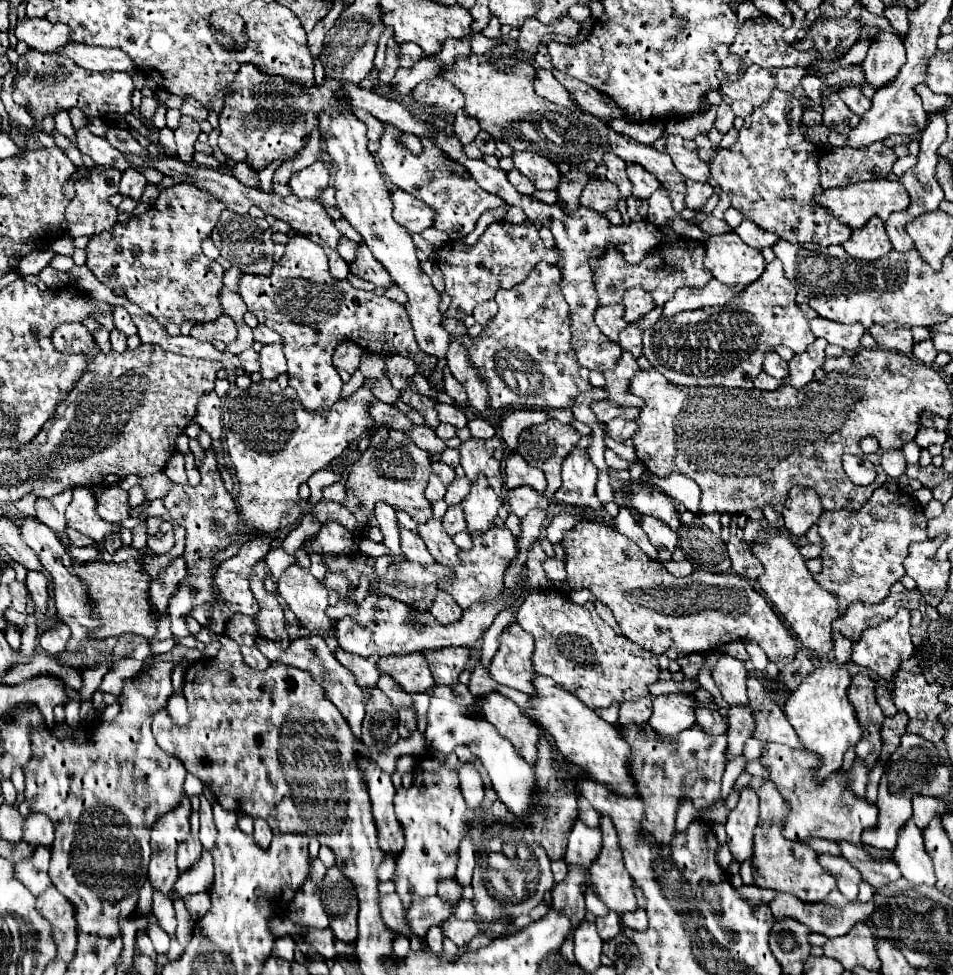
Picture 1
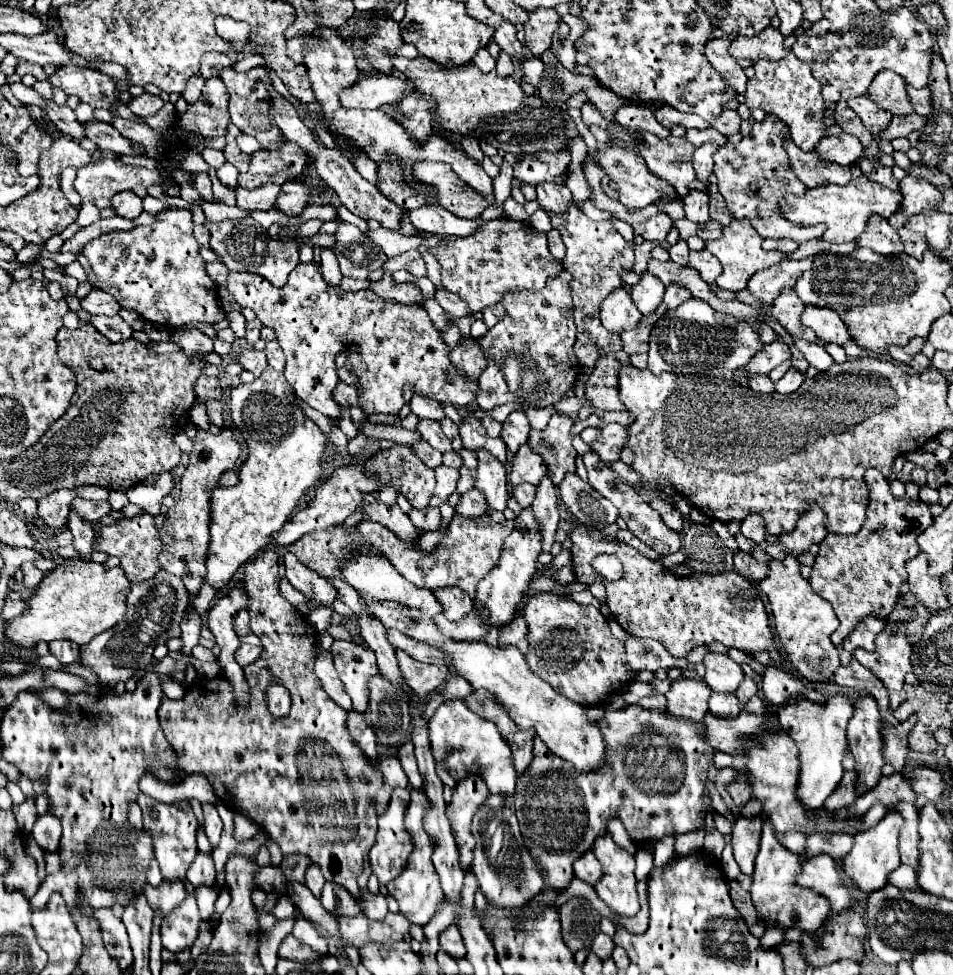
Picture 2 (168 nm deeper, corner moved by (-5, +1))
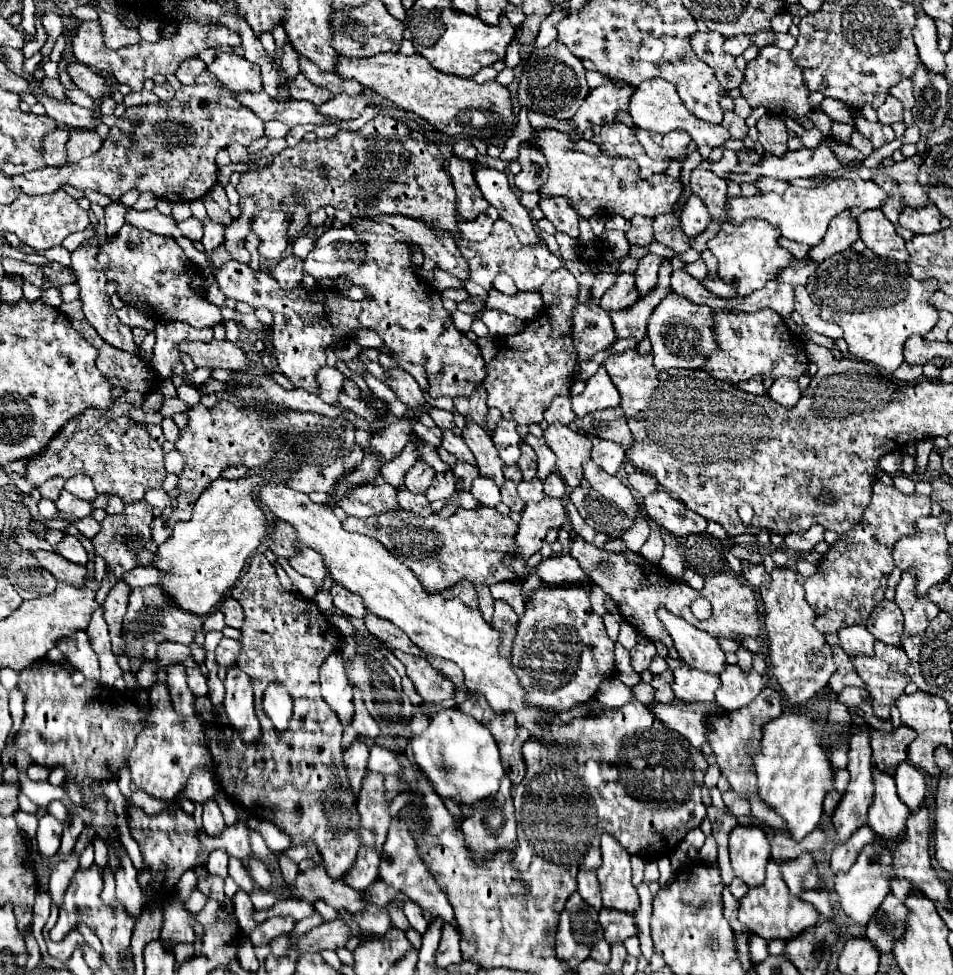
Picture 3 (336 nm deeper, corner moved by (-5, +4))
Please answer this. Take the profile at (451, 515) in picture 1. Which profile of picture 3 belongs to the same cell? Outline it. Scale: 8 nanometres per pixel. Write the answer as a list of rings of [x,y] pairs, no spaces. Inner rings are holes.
[[[477,477],[473,481],[473,487],[471,487],[471,493],[475,495],[475,499],[485,505],[485,507],[495,507],[501,503],[501,493],[499,493],[499,487],[495,485],[495,481],[487,479],[487,477]]]

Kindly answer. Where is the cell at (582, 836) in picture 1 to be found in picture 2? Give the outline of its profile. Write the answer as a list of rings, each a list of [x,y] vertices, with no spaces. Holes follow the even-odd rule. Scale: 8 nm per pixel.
[[[583,852],[583,856],[579,856],[573,864],[573,870],[575,870],[575,876],[589,882],[589,884],[595,884],[601,876],[601,866],[599,866],[599,860],[597,856],[591,852]]]

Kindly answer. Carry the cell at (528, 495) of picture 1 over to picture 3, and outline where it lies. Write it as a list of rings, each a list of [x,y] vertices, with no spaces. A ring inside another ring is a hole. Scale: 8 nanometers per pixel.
[[[535,477],[531,481],[521,481],[517,485],[517,491],[519,491],[519,497],[525,501],[525,503],[531,503],[531,501],[541,501],[545,497],[543,493],[543,485],[541,481]]]

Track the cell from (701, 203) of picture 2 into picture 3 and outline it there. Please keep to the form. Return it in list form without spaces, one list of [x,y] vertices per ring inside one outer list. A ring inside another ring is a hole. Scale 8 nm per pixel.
[[[691,195],[691,199],[687,201],[687,205],[685,205],[685,209],[683,209],[683,213],[681,213],[679,219],[681,219],[683,233],[687,237],[691,237],[691,239],[697,237],[697,235],[701,235],[707,229],[709,221],[711,221],[709,213],[707,213],[707,207],[695,195]]]

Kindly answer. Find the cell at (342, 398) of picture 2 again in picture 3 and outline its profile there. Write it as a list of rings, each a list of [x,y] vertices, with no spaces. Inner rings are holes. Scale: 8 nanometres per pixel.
[[[321,367],[317,371],[317,385],[319,385],[319,397],[325,401],[325,403],[333,403],[337,401],[337,395],[339,391],[343,389],[343,381],[345,377],[333,369],[333,367]]]

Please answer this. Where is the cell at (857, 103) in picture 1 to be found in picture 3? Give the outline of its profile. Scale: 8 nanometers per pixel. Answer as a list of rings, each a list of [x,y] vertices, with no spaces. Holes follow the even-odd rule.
[[[853,111],[853,117],[855,117],[855,127],[873,143],[873,149],[879,149],[885,143],[889,143],[889,141],[895,139],[895,133],[893,133],[891,127],[881,125],[879,121],[877,123],[871,123],[867,119],[857,119],[857,117],[861,117],[857,111]]]

